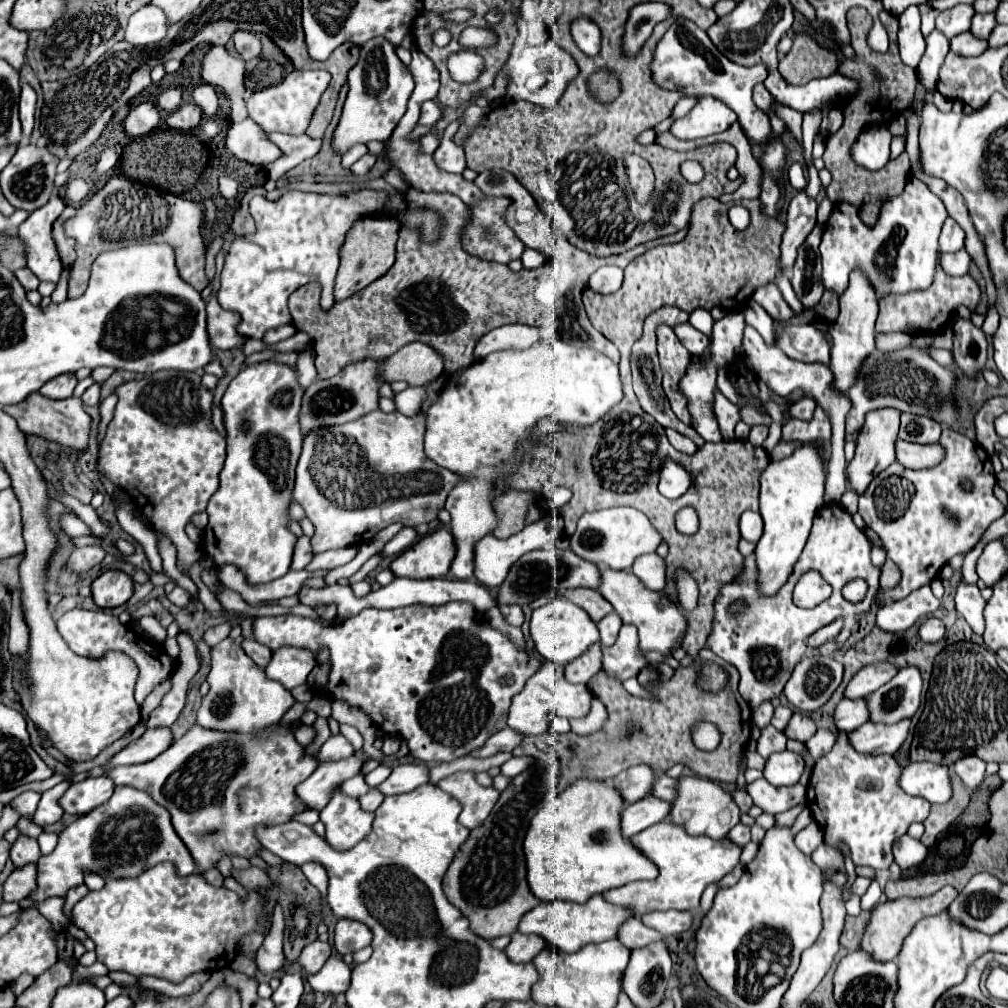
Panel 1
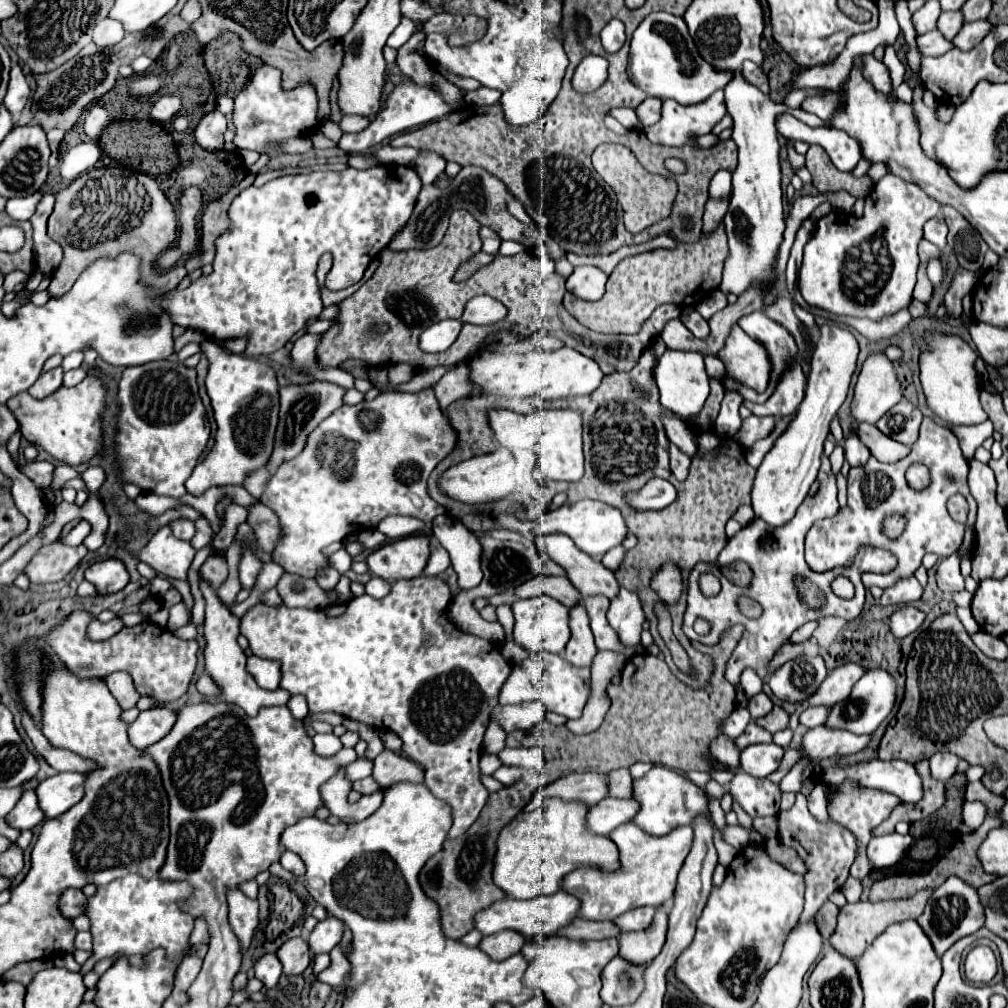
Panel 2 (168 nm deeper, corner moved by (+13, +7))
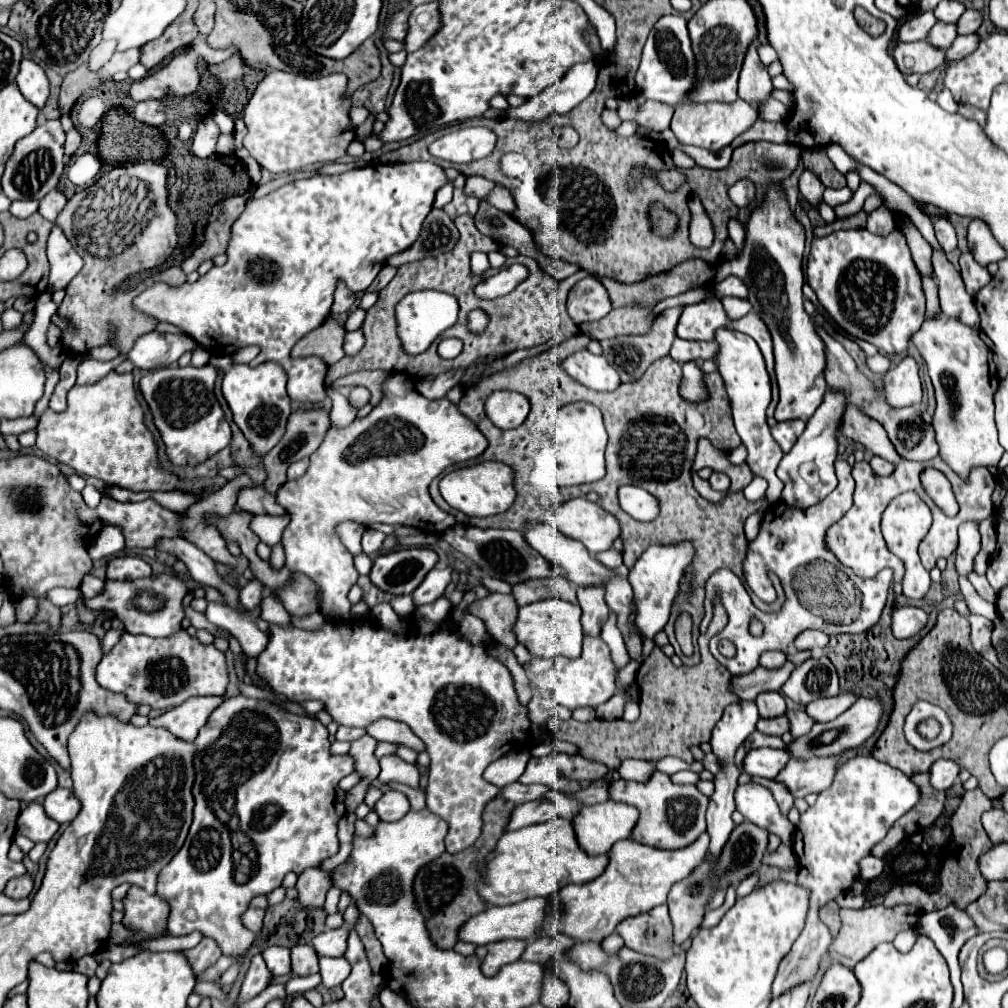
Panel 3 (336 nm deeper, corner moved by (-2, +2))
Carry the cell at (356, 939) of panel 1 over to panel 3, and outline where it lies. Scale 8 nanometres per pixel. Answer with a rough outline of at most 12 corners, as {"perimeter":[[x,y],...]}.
{"perimeter":[[348,929],[316,935],[312,947],[322,957],[342,957]]}

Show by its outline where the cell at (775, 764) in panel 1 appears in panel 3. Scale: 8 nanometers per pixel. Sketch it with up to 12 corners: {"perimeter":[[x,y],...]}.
{"perimeter":[[750,749],[742,767],[774,779],[790,757],[784,749]]}

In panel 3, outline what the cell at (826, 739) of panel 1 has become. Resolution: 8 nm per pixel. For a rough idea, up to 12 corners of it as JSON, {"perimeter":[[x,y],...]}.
{"perimeter":[[760,779],[758,783],[768,787],[774,795],[780,811],[788,815],[794,797],[784,785]]}

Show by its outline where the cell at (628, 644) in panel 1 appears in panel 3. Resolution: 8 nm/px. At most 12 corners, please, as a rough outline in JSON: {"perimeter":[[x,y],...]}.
{"perimeter":[[692,541],[650,545],[630,569],[636,625],[668,623]]}

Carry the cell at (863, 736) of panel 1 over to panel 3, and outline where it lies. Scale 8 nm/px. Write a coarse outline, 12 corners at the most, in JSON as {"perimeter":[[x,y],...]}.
{"perimeter":[[838,757],[790,759],[774,777],[794,797],[820,793]]}

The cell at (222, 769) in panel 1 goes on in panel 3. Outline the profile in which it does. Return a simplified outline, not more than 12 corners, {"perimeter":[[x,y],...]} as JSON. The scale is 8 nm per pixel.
{"perimeter":[[224,699],[158,875],[170,935],[242,957],[240,915],[338,853],[328,729]]}

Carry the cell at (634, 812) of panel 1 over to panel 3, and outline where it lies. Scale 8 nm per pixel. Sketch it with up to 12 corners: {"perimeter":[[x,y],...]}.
{"perimeter":[[606,801],[572,819],[588,855],[628,839],[638,811]]}

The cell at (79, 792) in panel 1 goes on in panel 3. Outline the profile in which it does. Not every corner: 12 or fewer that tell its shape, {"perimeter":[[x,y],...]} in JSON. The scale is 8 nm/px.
{"perimeter":[[54,789],[44,811],[58,823],[70,823],[80,801],[70,789]]}

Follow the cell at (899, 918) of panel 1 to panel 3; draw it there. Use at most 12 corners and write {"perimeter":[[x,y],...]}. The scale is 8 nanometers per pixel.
{"perimeter":[[910,905],[841,908],[828,957],[852,969],[878,943],[916,927]]}

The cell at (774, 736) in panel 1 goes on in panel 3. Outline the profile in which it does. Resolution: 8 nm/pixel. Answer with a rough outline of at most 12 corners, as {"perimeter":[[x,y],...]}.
{"perimeter":[[760,731],[752,733],[736,753],[736,763],[750,749],[756,747],[774,747],[784,749],[780,737],[764,735]]}

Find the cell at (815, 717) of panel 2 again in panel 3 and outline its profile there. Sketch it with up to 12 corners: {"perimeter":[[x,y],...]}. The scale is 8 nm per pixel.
{"perimeter":[[788,709],[792,737],[806,735],[814,721],[804,711]]}

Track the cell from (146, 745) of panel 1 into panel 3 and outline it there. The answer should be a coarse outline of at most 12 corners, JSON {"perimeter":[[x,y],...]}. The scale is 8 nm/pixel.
{"perimeter":[[192,697],[150,719],[194,741],[224,697]]}

